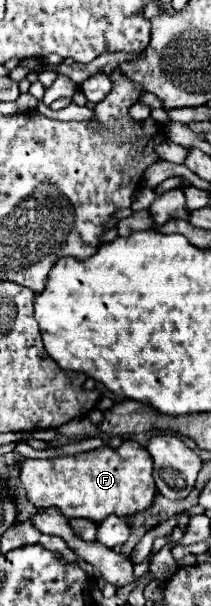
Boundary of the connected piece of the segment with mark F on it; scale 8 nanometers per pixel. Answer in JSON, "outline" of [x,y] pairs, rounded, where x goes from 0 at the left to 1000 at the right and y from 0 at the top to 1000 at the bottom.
{"outline":[[[588,728],[559,741],[483,738],[351,754],[123,757],[95,764],[95,794],[171,840],[265,837],[313,856],[427,856],[445,863],[512,850],[616,853],[701,843],[739,820],[720,754],[645,728]]]}

